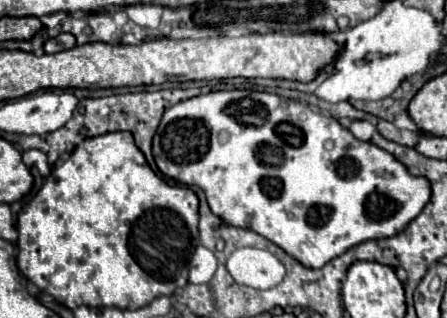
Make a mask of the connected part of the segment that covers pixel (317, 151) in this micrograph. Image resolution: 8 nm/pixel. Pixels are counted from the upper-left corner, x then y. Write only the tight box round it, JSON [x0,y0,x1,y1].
[152,91,430,267]

